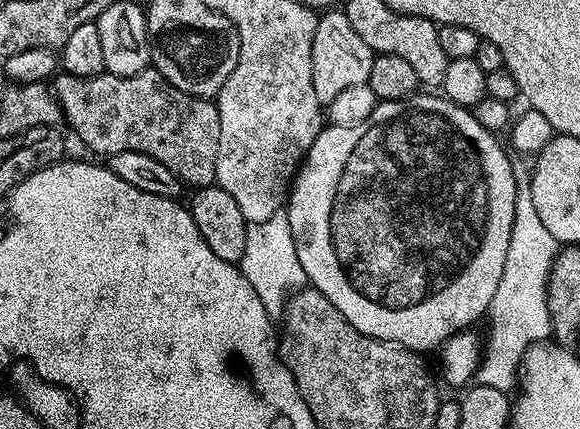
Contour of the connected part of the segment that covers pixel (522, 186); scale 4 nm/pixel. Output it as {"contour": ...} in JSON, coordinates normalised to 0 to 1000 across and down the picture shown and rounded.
{"contour":[[[900,366],[884,368],[883,406],[888,427],[886,529],[881,534],[879,573],[874,578],[866,643],[838,732],[841,746],[845,744],[843,776],[834,790],[828,858],[821,876],[822,895],[853,902],[874,916],[891,900],[905,818],[950,783],[945,650],[959,592],[966,583],[964,564],[936,524],[928,492],[922,490],[916,378]]]}

